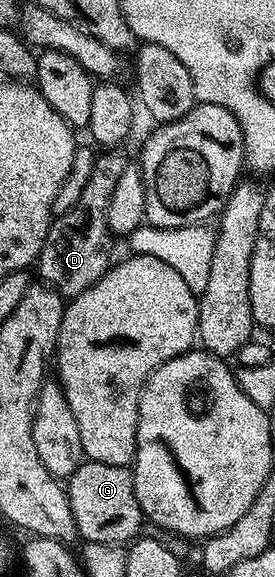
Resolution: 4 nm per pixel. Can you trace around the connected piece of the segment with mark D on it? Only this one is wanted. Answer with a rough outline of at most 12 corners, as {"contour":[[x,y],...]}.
{"contour":[[101,151],[48,226],[39,279],[82,294],[108,272],[110,194],[130,162]]}

